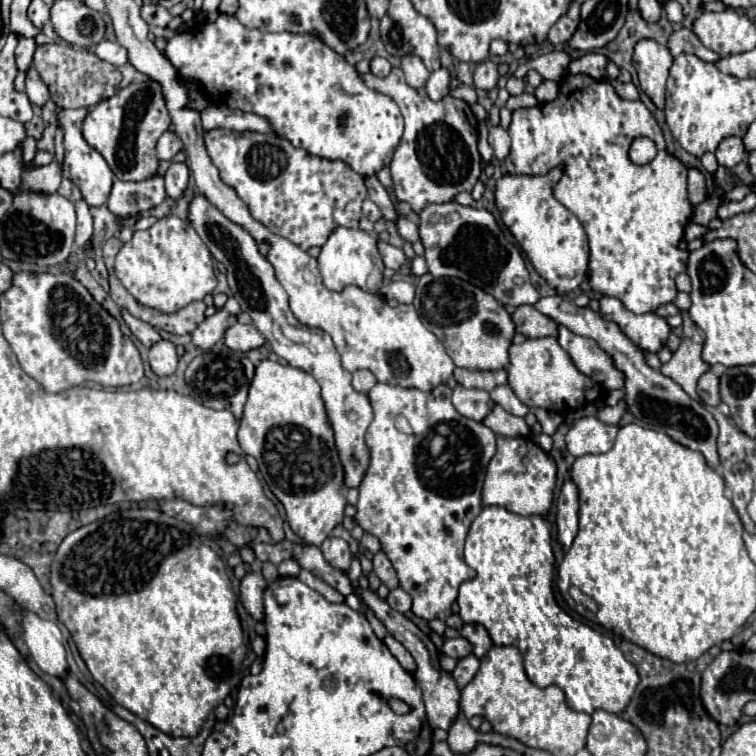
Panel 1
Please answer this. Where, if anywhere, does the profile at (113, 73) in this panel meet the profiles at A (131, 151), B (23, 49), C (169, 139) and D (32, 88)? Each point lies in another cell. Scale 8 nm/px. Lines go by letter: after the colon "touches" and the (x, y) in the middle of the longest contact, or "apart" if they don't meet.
A: touches (105, 99)
B: touches (33, 55)
C: apart
D: touches (42, 81)

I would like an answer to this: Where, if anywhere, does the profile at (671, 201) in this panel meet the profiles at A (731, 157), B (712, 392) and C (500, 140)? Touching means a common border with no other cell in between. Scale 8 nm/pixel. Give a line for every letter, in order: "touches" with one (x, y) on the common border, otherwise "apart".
A: apart
B: apart
C: touches (510, 146)

